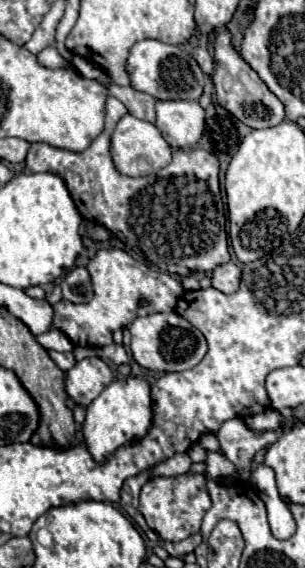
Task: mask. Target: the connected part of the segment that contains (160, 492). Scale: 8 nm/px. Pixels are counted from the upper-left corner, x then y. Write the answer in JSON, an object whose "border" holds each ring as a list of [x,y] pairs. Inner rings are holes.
{"border":[[[185,473],[175,479],[155,477],[143,489],[139,497],[139,509],[147,521],[147,525],[161,537],[161,541],[183,541],[193,533],[199,533],[201,519],[205,511],[211,507],[211,499],[205,487],[205,475]]]}

